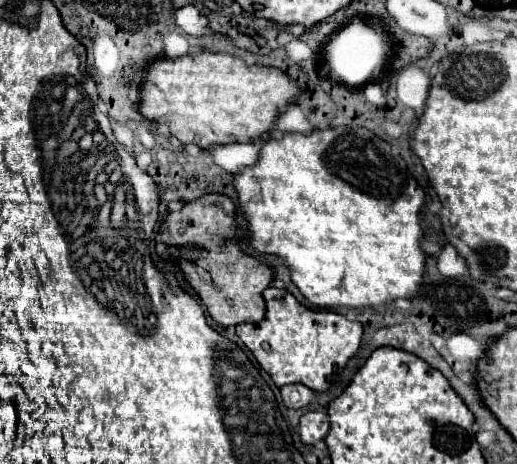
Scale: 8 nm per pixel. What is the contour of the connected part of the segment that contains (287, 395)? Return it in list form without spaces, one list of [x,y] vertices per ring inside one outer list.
[[[284,385],[280,387],[280,395],[286,407],[290,409],[302,409],[310,403],[310,399],[314,397],[314,391],[308,389],[306,385]]]

